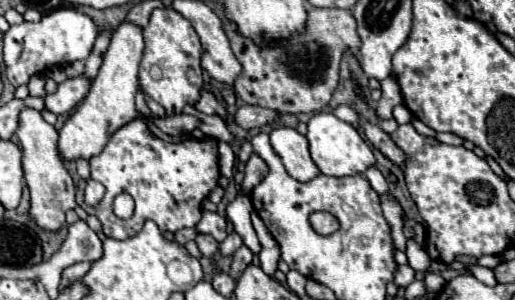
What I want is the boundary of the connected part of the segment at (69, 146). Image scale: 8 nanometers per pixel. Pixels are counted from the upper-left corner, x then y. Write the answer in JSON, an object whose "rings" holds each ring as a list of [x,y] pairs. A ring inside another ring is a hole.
{"rings":[[[123,20],[119,26],[113,28],[111,44],[103,56],[103,64],[101,64],[95,80],[91,82],[89,94],[75,108],[75,112],[71,114],[71,118],[65,122],[65,126],[59,132],[59,152],[61,152],[63,160],[77,160],[77,158],[89,160],[91,156],[95,156],[103,150],[103,146],[107,144],[107,140],[111,136],[111,130],[117,130],[135,118],[143,120],[157,137],[167,142],[180,142],[193,138],[188,133],[177,136],[163,134],[152,122],[147,121],[137,112],[135,94],[139,88],[139,62],[143,56],[143,48],[145,48],[143,30],[137,24]]]}

